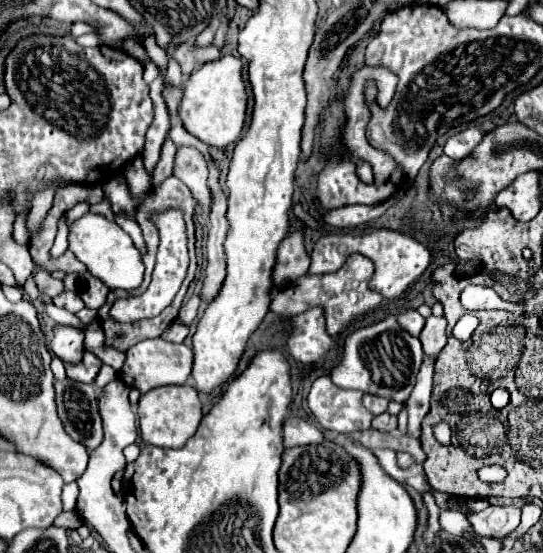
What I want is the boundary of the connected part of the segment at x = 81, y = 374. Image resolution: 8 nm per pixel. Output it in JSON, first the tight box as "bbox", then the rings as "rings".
{"bbox":[65,351,103,385],"rings":[[[85,351],[81,363],[75,363],[75,365],[65,363],[65,369],[67,369],[67,377],[71,381],[79,381],[79,383],[91,385],[95,381],[95,377],[97,377],[101,365],[103,365],[103,361],[97,355],[93,355],[91,351]]]}

